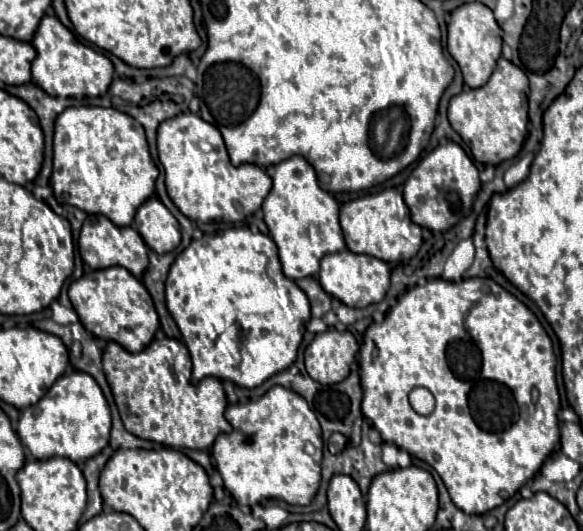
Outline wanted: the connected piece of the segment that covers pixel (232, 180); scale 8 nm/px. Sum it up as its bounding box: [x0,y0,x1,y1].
[158,113,272,223]

